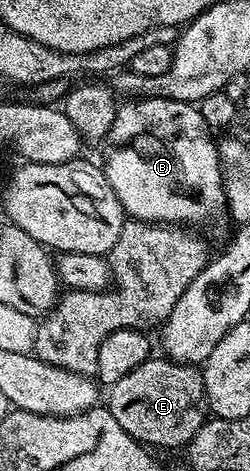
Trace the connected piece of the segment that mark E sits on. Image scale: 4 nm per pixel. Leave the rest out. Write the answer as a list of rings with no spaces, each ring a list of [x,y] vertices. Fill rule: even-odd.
[[[155,355],[141,362],[136,369],[129,371],[129,375],[125,375],[125,379],[117,379],[117,383],[109,387],[108,393],[111,394],[105,401],[105,408],[134,441],[147,447],[156,445],[159,449],[175,449],[178,445],[186,446],[202,427],[209,413],[202,372],[194,365],[172,361],[163,355]]]

